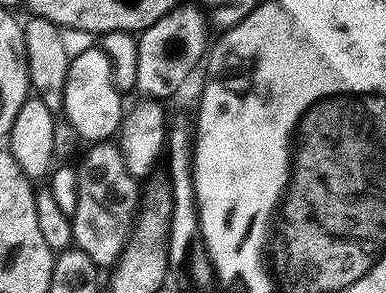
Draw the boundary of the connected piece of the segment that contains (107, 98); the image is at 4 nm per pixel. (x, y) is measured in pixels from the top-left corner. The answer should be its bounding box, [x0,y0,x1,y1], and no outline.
[62,46,122,144]

